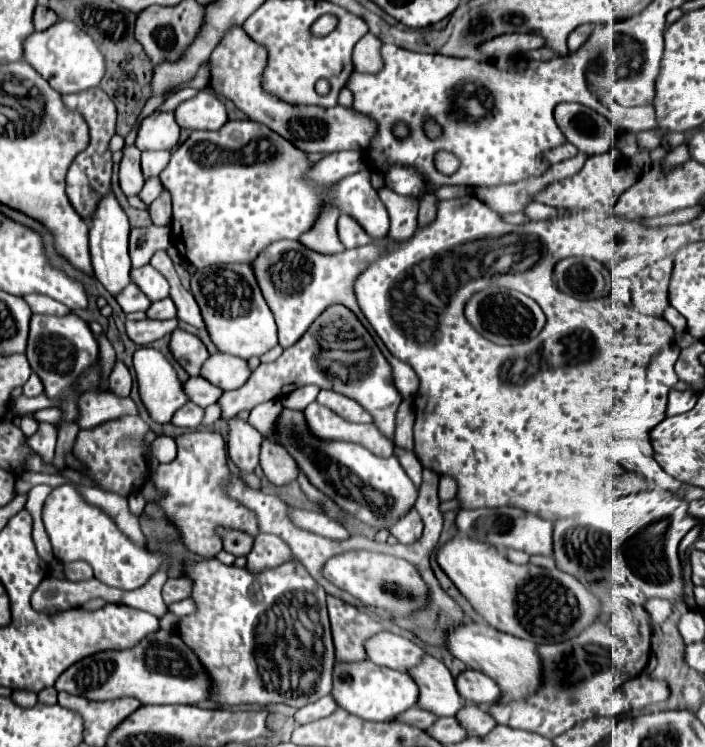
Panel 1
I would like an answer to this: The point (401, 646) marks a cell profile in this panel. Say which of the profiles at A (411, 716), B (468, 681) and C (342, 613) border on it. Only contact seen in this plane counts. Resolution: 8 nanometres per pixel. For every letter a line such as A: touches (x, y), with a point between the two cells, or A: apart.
A: apart
B: apart
C: touches (367, 638)

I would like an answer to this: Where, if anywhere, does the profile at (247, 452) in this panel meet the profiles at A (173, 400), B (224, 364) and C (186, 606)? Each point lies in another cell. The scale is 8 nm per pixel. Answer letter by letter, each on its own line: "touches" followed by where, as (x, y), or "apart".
A: apart
B: apart
C: apart

